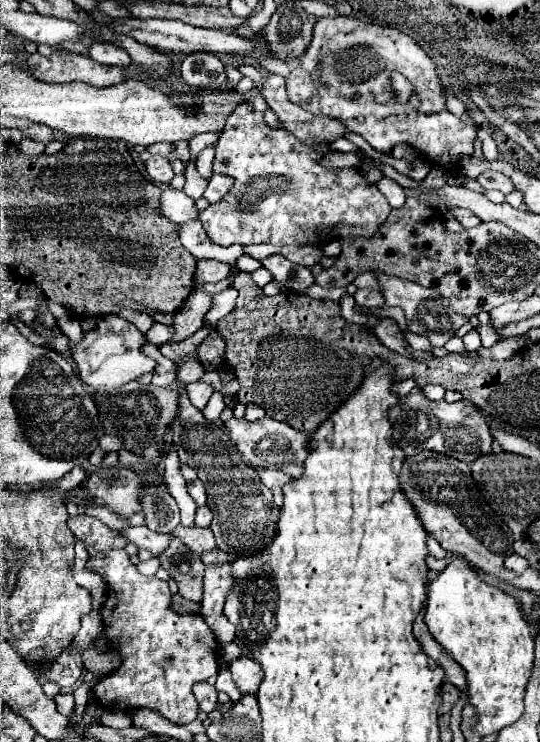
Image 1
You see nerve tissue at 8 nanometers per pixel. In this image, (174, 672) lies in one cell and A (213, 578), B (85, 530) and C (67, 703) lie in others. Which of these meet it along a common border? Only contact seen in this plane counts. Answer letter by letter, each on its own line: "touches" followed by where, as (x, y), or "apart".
A: touches (210, 629)
B: touches (107, 552)
C: apart

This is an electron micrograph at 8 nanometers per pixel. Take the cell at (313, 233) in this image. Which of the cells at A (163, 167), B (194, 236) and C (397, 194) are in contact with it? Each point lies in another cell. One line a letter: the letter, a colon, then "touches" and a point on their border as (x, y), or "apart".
A: apart
B: touches (216, 242)
C: touches (384, 196)

